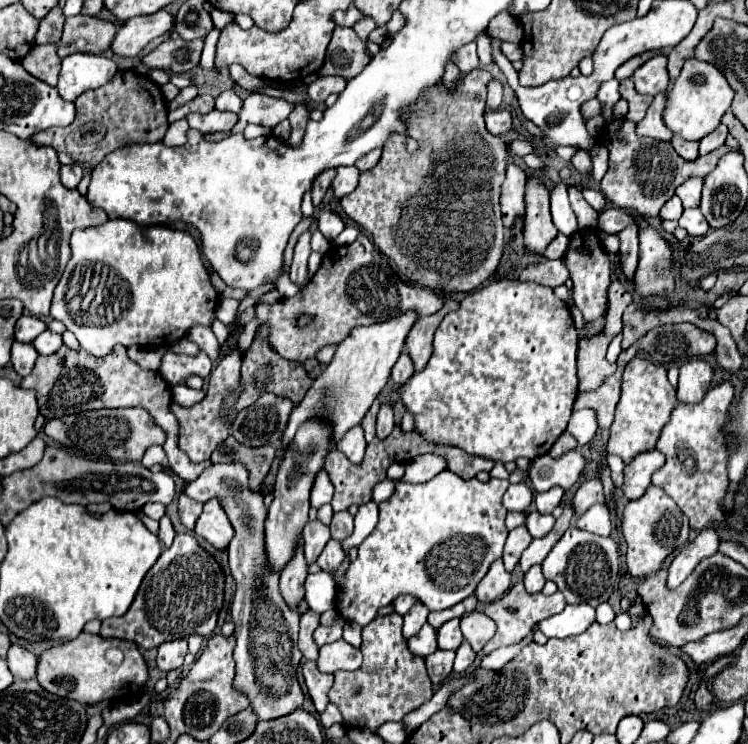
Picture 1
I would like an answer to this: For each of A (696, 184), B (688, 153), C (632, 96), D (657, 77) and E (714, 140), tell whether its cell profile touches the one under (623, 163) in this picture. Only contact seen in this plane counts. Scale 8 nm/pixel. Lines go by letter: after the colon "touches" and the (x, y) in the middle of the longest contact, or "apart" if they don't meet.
A: touches (685, 181)
B: touches (681, 155)
C: touches (630, 120)
D: apart
E: touches (712, 151)

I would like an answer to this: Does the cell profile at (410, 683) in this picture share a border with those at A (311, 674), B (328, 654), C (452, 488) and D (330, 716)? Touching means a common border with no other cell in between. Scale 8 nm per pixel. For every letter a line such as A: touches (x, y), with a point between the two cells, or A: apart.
A: touches (331, 687)
B: touches (354, 669)
C: touches (370, 621)
D: touches (338, 709)

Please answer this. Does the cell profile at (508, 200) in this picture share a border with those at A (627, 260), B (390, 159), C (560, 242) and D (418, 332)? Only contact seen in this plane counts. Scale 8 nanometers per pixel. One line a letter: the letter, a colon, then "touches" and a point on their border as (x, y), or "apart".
A: apart
B: touches (499, 197)
C: apart
D: apart

